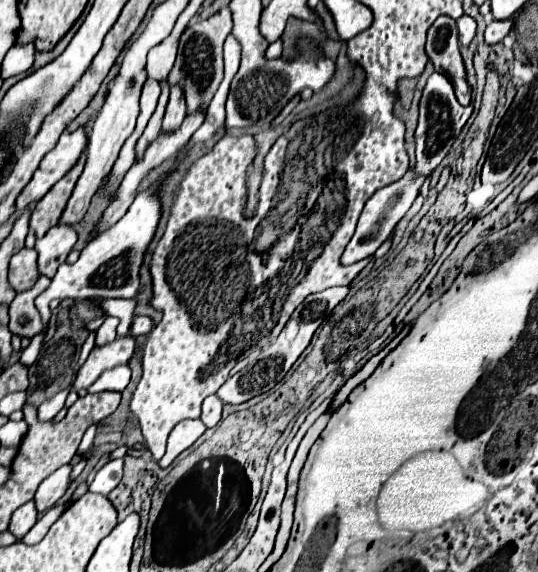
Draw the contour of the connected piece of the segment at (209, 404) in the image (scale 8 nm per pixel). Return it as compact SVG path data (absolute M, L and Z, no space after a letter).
M216 395L206 397L202 403L202 415L200 415L204 425L214 427L220 421L220 417L222 417L222 401Z

